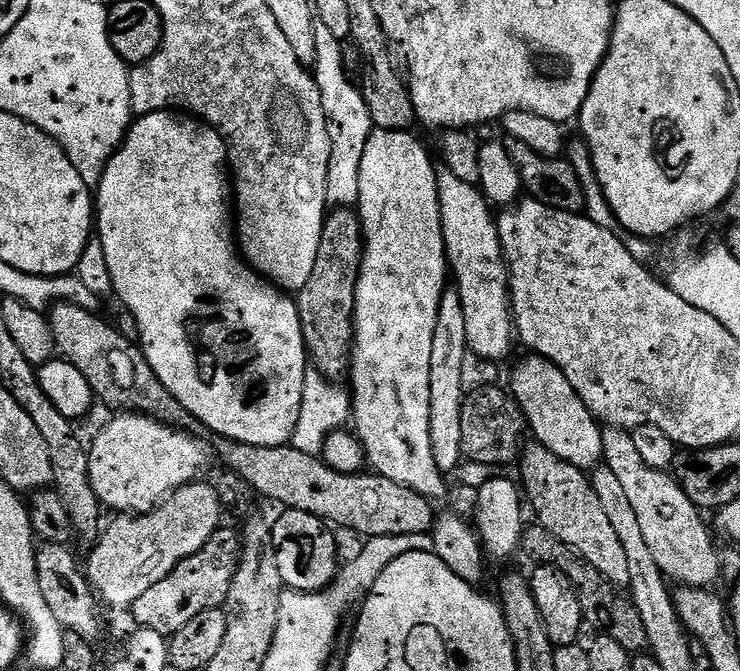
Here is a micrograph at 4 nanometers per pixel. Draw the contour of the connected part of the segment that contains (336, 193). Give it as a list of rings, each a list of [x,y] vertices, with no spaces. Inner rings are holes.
[[[317,23],[314,30],[314,46],[316,47],[316,63],[314,79],[318,93],[318,104],[324,116],[328,119],[330,134],[330,160],[326,174],[326,194],[328,203],[332,206],[352,206],[360,199],[358,194],[358,174],[362,154],[366,142],[372,136],[374,125],[370,118],[370,110],[366,110],[363,91],[346,78],[342,66],[341,41],[326,30],[326,26]]]

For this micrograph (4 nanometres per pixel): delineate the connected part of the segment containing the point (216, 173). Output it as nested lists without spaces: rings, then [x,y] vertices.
[[[172,110],[151,112],[139,117],[128,129],[124,143],[108,159],[100,185],[94,190],[94,232],[106,254],[106,266],[110,270],[115,299],[120,299],[124,303],[123,307],[137,320],[140,331],[138,343],[154,374],[158,374],[162,386],[166,386],[166,390],[174,394],[178,403],[196,421],[201,425],[205,424],[210,431],[217,432],[217,437],[234,440],[237,444],[283,448],[291,441],[294,426],[300,417],[302,386],[310,370],[308,347],[304,345],[302,322],[295,299],[245,263],[238,251],[238,241],[234,235],[234,216],[230,211],[230,176],[226,171],[227,163],[228,147],[221,136],[203,120],[187,114],[177,114]]]

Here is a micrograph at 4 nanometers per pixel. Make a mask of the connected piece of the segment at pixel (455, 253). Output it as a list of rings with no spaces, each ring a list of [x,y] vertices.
[[[446,170],[437,175],[436,185],[444,254],[448,257],[451,279],[456,279],[454,290],[462,300],[462,314],[466,316],[468,351],[484,360],[504,360],[512,352],[514,321],[504,247],[496,229],[497,217],[494,212],[492,216],[490,201],[477,185],[462,182]]]

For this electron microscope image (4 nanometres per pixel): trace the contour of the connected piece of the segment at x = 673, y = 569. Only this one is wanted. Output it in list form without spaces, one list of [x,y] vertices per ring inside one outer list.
[[[605,427],[602,446],[603,463],[618,474],[620,485],[626,489],[626,498],[638,518],[642,534],[646,537],[646,546],[650,546],[650,554],[654,554],[654,562],[658,562],[660,571],[669,581],[677,580],[677,585],[711,589],[712,583],[720,576],[720,556],[712,545],[713,533],[710,528],[708,533],[700,517],[703,516],[701,509],[686,498],[680,483],[667,471],[651,468],[642,462],[638,450],[634,450],[631,431]]]

